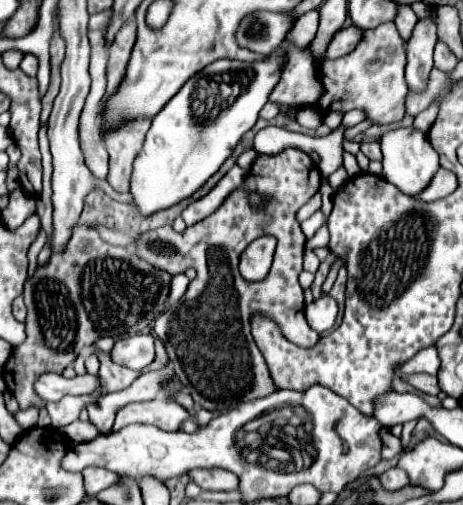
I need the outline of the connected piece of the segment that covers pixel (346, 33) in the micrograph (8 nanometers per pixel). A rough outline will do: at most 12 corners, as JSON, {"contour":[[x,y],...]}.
{"contour":[[341,28],[329,44],[327,56],[339,58],[351,52],[363,38],[363,28]]}

